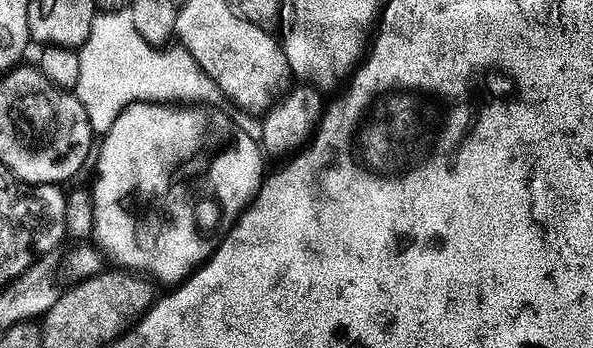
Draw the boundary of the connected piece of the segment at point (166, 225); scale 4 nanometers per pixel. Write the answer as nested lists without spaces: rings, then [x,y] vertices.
[[[136,103],[121,110],[116,120],[101,136],[103,145],[98,145],[95,160],[95,172],[99,177],[95,184],[90,185],[93,204],[93,240],[108,257],[115,259],[120,268],[133,272],[142,272],[154,278],[160,285],[174,286],[187,279],[203,261],[208,260],[215,245],[220,239],[220,230],[226,229],[235,217],[248,207],[261,183],[261,173],[264,171],[263,160],[259,157],[260,145],[237,128],[230,115],[222,107],[204,106],[201,103]]]

